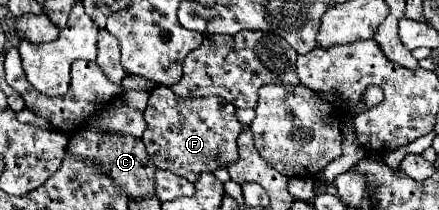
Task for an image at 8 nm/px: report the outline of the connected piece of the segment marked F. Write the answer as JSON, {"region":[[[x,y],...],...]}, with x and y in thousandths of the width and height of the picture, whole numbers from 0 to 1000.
{"region":[[[355,414],[342,433],[337,510],[328,529],[333,567],[333,624],[323,643],[323,671],[333,690],[337,738],[355,776],[360,805],[383,805],[410,843],[424,843],[433,871],[446,871],[451,833],[465,814],[492,814],[497,795],[524,795],[528,776],[542,767],[542,700],[538,662],[551,624],[551,595],[538,567],[538,519],[524,510],[510,471],[497,462],[405,462],[387,414]]]}

